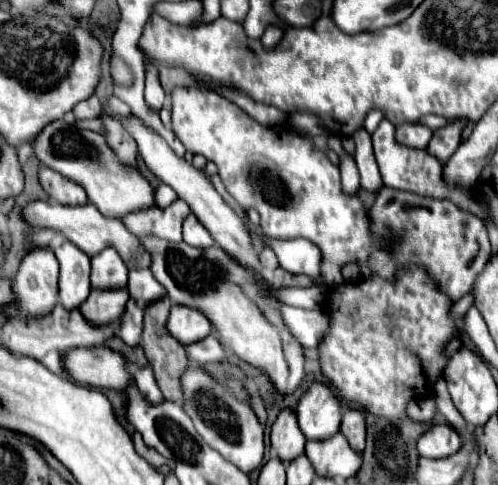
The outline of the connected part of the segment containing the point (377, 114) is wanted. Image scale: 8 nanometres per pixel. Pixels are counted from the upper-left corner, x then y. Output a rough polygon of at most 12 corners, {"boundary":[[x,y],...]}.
{"boundary":[[379,109],[371,110],[365,120],[364,128],[372,134],[384,118]]}

